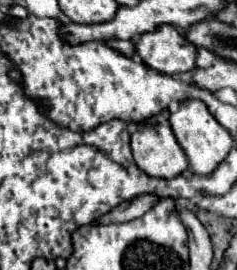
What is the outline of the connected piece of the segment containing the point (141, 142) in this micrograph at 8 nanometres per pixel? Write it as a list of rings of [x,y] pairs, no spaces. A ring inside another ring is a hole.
[[[144,125],[140,131],[134,131],[130,135],[130,149],[132,149],[138,169],[150,177],[174,179],[188,167],[188,159],[186,159],[184,151],[180,149],[180,145],[168,125]]]

